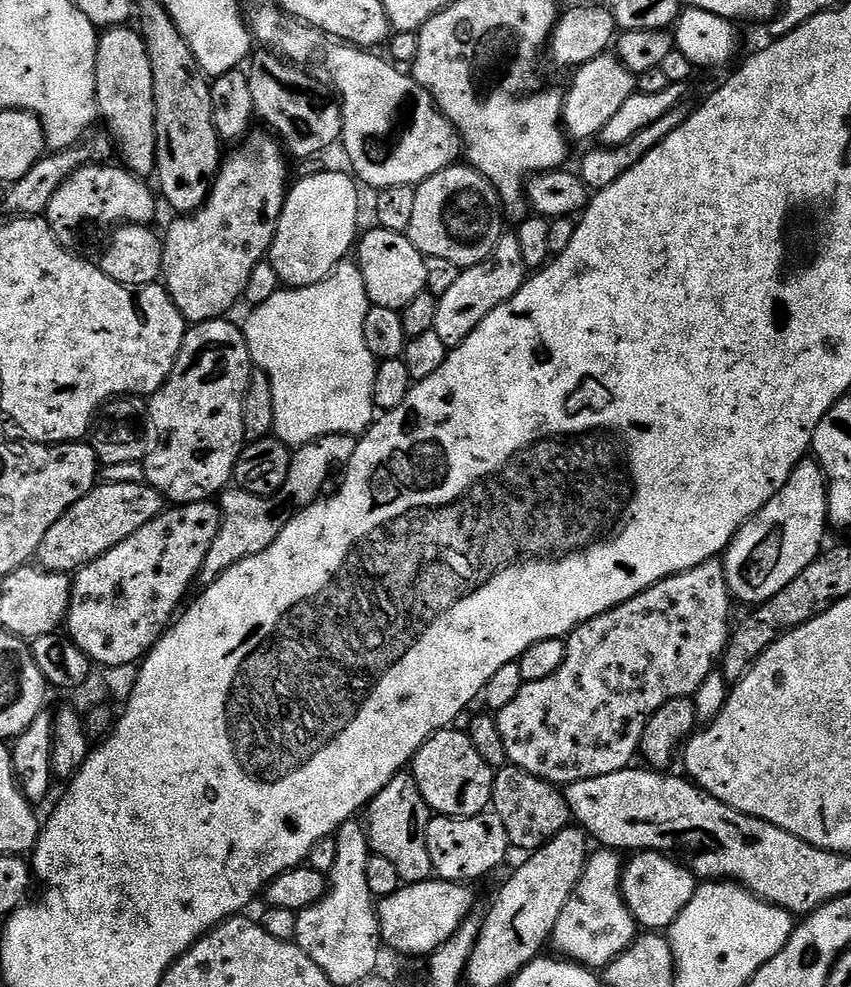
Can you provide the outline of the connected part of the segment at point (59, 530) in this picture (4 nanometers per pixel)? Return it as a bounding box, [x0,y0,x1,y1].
[34,482,166,574]

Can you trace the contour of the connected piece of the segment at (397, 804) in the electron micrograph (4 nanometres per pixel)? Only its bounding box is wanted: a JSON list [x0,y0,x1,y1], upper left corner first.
[366,771,433,884]

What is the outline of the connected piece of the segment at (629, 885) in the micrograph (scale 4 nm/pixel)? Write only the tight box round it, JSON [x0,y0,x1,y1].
[620,852,698,930]

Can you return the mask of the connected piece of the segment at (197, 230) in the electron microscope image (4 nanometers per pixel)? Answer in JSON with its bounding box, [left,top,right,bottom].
[162,130,290,325]

